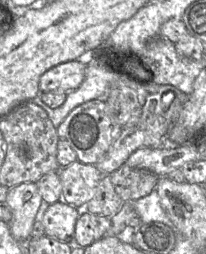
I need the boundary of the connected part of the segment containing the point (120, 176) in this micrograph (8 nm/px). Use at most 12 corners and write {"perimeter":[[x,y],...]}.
{"perimeter":[[121,166],[111,175],[116,193],[134,202],[156,189],[149,170]]}

